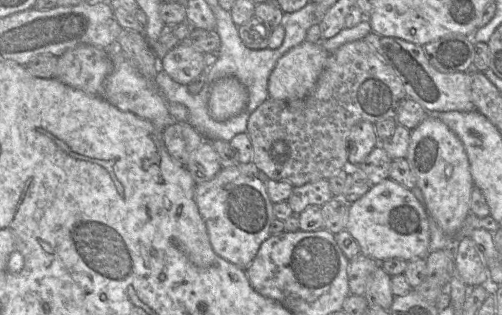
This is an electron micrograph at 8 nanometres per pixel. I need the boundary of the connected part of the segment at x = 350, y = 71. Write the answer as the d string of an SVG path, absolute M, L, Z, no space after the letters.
M357 40L340 46L330 56L318 77L315 87L301 100L283 101L266 99L250 115L247 131L253 145L253 160L264 179L287 181L294 186L328 180L348 162L348 145L351 129L362 121L377 123L396 118L407 99L399 77L365 42Z

